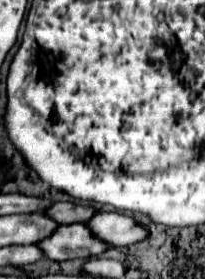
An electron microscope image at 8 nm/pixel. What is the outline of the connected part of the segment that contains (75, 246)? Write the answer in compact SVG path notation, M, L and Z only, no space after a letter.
M59 225L47 239L41 239L37 245L45 259L53 261L65 261L65 259L89 259L97 257L105 249L109 249L107 243L95 239L87 227L77 225Z

